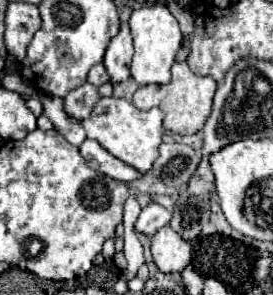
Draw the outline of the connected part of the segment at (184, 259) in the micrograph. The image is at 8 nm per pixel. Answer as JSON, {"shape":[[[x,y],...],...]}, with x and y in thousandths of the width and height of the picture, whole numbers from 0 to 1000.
{"shape":[[[619,763],[553,803],[560,892],[597,925],[663,925],[700,885],[700,837]]]}

